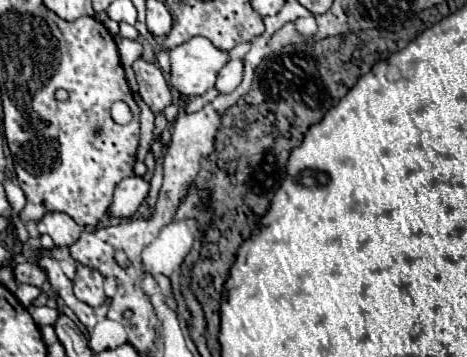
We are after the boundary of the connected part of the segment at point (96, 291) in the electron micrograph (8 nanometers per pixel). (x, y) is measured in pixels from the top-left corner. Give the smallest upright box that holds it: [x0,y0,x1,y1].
[73,264,105,306]

